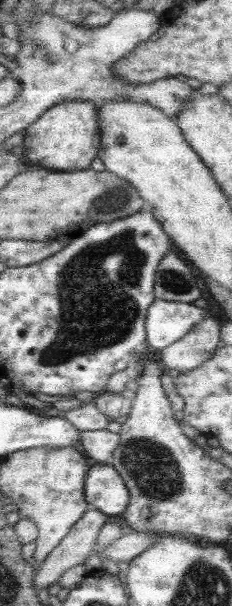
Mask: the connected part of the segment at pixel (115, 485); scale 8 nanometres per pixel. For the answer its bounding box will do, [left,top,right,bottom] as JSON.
[84,462,129,516]

